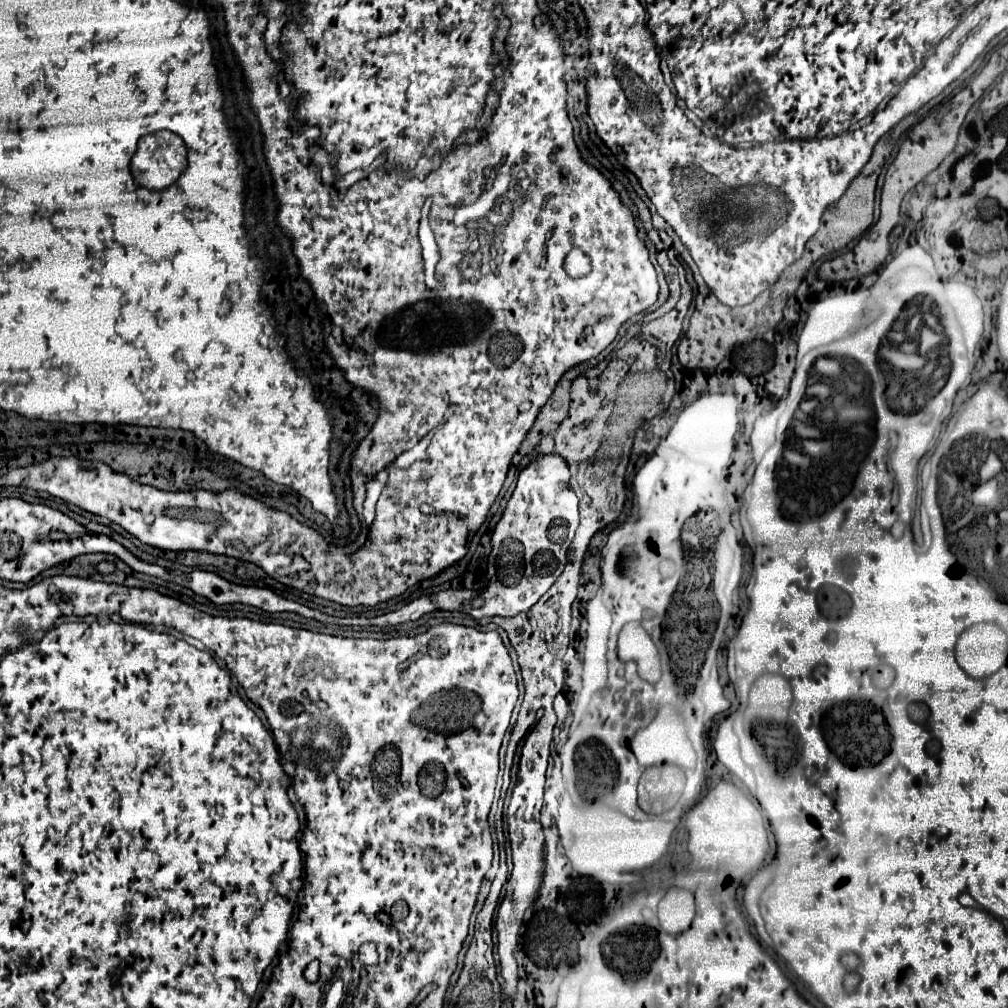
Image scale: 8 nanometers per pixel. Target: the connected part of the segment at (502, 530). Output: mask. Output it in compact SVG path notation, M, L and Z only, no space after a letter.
M543 455L541 459L533 461L527 469L521 471L517 479L517 487L513 491L513 497L509 499L501 521L497 523L495 531L492 531L491 545L492 551L489 555L489 561L505 561L501 573L501 565L493 563L493 569L487 571L487 583L479 591L457 591L457 609L461 613L467 613L475 619L481 617L513 617L521 611L529 611L543 593L549 591L549 587L555 583L555 579L563 573L563 567L567 563L567 549L575 537L575 529L579 525L579 501L575 491L569 487L569 467L565 459L559 455Z

